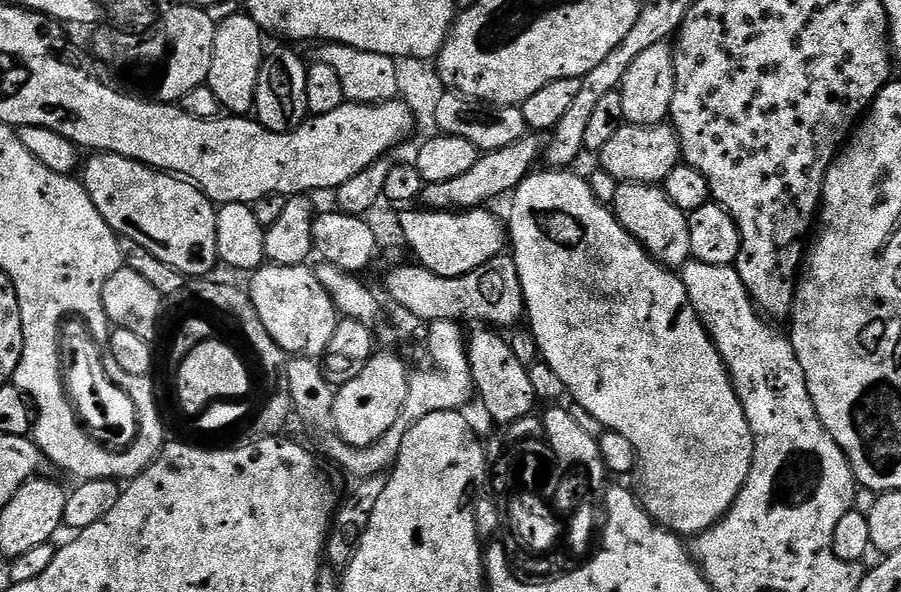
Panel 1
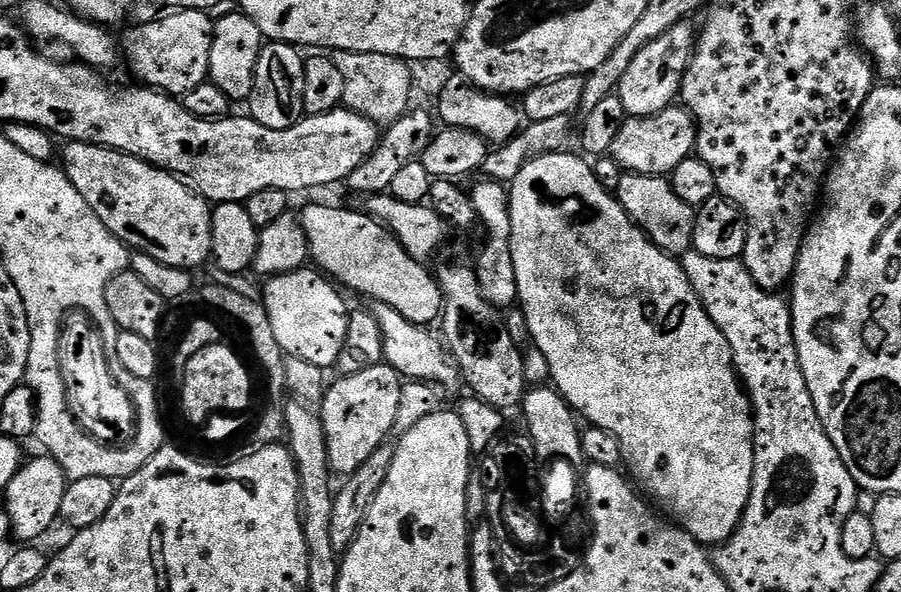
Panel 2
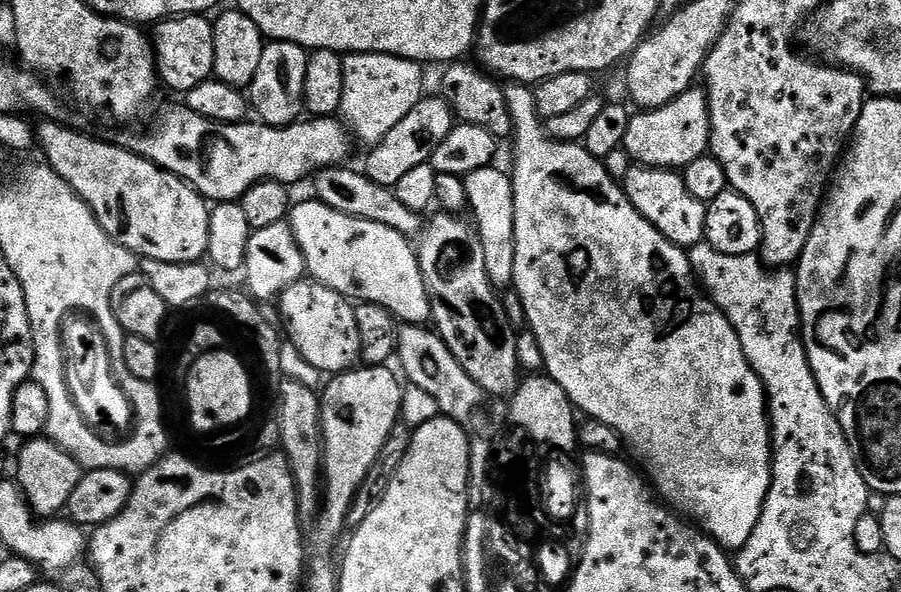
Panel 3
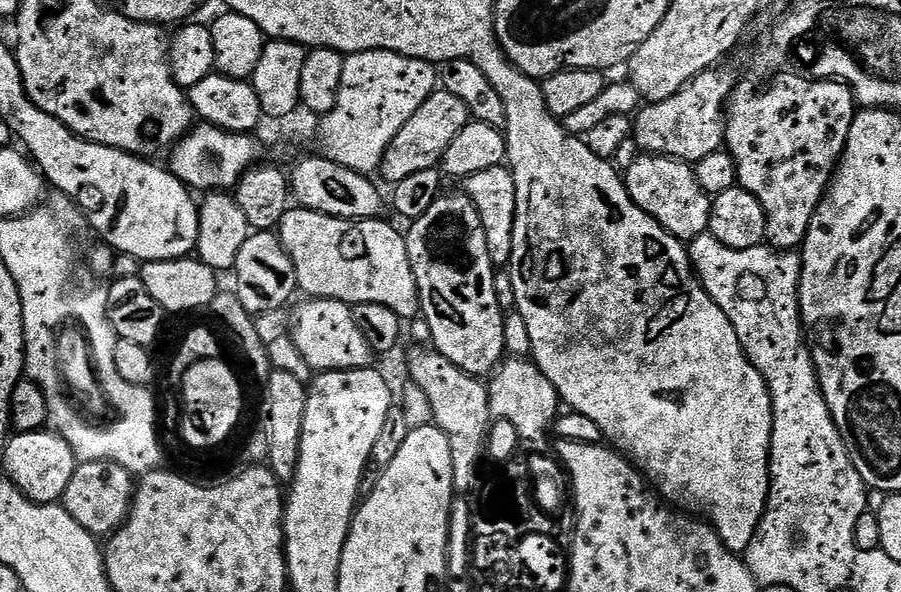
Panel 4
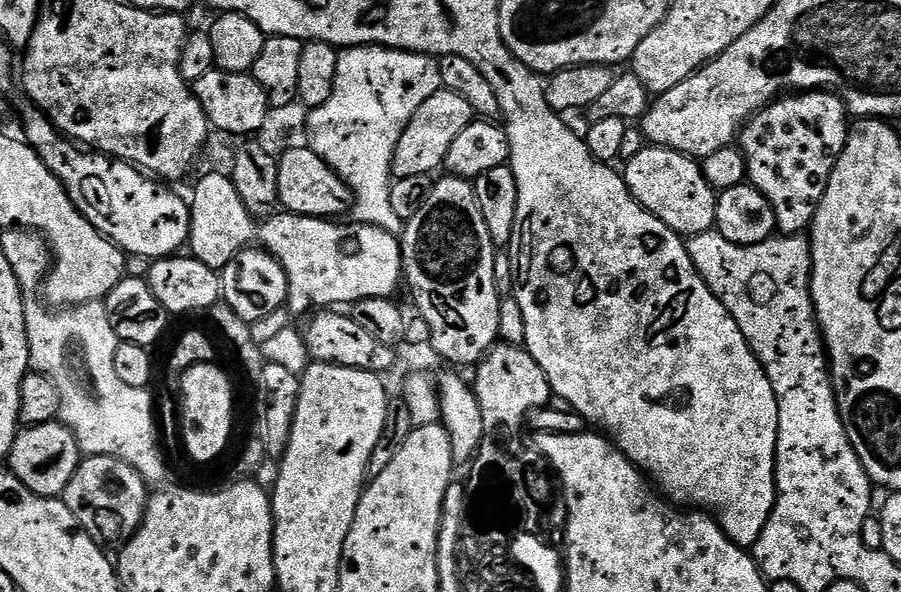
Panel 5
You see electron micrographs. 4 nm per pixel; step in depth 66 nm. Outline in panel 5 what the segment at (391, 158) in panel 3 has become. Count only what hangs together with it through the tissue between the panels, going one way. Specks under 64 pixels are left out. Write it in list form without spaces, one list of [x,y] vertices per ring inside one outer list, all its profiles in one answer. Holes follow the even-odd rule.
[[[441,90],[430,94],[422,106],[414,114],[414,118],[406,126],[402,138],[398,138],[398,146],[392,159],[392,174],[396,180],[415,178],[416,175],[432,176],[444,168],[444,159],[454,143],[454,138],[466,130],[474,119],[474,111],[470,102],[462,98],[462,94],[454,94]]]

